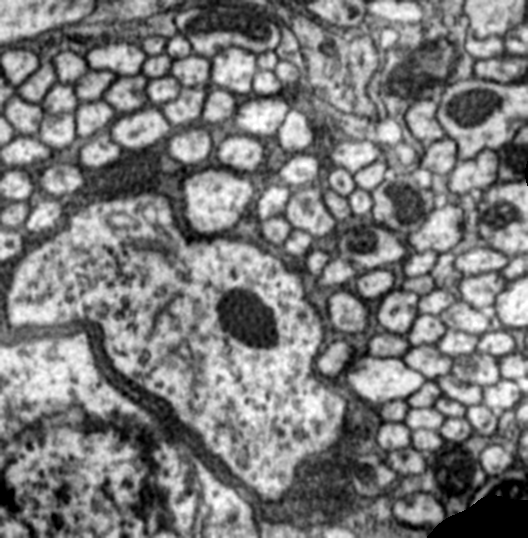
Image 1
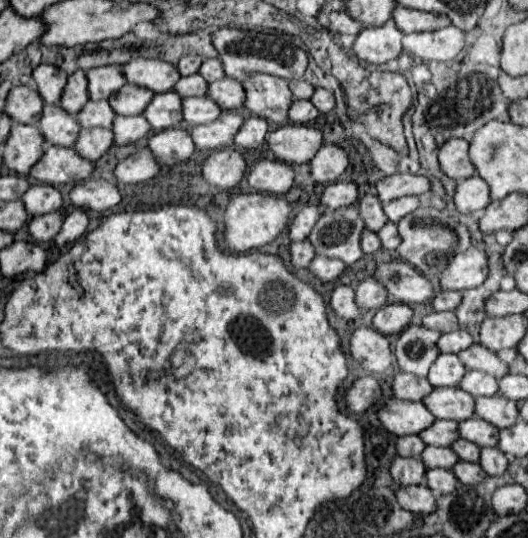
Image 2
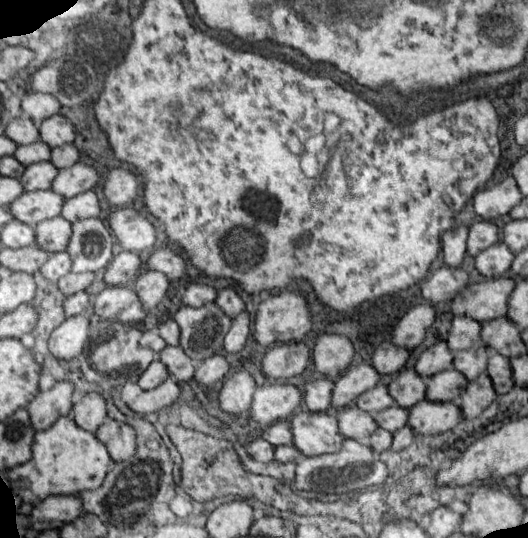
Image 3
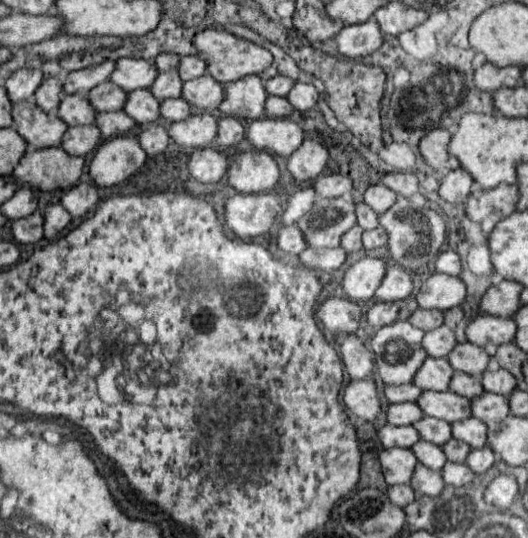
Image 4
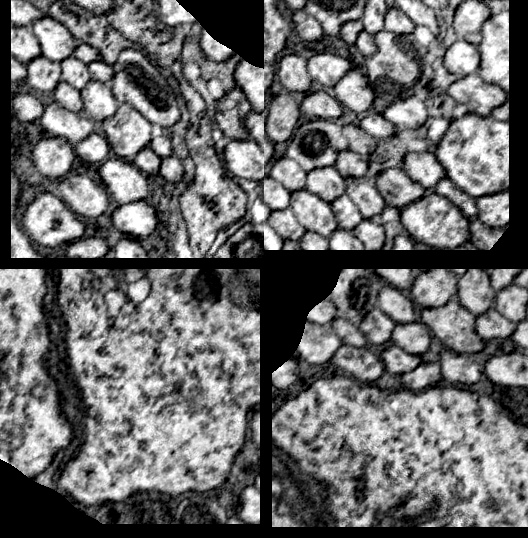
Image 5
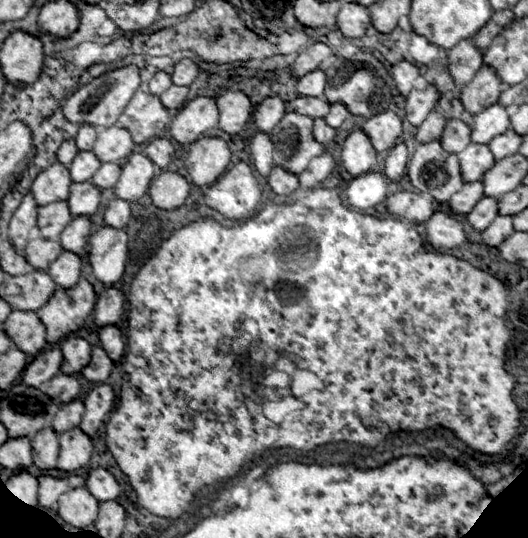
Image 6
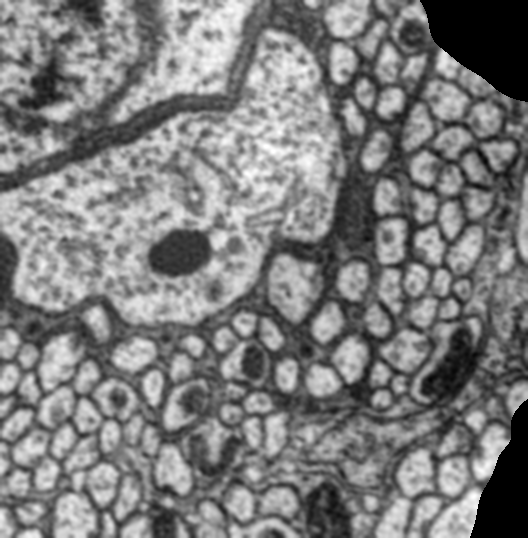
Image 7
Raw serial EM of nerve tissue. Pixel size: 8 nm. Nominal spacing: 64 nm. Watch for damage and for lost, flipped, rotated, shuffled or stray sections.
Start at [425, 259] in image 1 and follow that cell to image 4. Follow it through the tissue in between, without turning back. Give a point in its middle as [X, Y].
[439, 293]

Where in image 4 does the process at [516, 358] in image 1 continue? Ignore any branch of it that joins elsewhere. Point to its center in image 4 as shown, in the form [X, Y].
[520, 404]

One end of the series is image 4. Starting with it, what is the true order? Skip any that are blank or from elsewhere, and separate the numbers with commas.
4, 6, 5, 3, 2, 7, 1

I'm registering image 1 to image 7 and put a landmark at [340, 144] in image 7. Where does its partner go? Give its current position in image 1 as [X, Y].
[77, 214]

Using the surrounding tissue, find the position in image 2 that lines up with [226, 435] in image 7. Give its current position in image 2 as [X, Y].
[409, 233]

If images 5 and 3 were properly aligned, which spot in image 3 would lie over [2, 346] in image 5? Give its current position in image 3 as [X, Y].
[319, 2]

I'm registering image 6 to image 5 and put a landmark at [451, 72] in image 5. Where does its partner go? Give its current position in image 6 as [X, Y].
[363, 37]

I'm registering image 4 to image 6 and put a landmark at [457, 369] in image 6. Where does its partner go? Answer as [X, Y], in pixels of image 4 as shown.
[262, 499]

